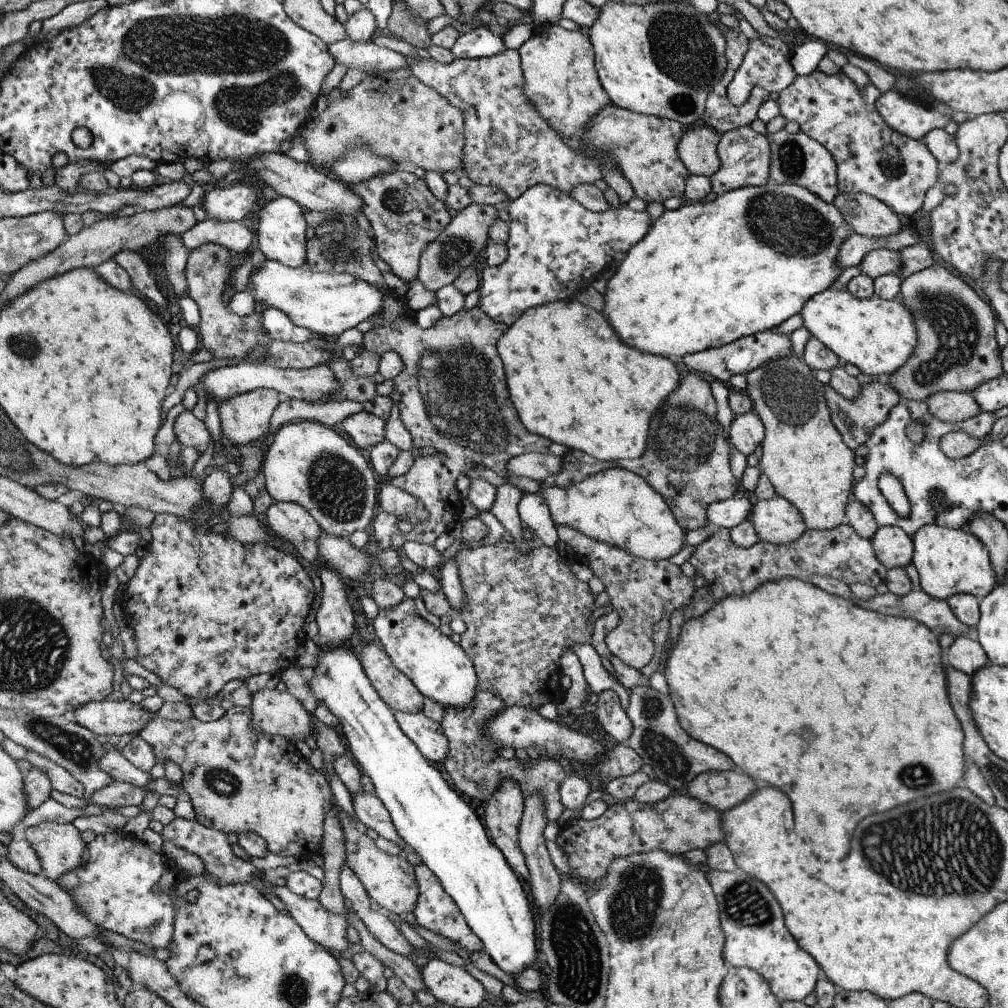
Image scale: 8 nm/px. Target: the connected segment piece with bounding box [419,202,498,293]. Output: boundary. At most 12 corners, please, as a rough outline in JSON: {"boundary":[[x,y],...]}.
{"boundary":[[470,203],[420,258],[435,293],[487,246],[498,207]]}

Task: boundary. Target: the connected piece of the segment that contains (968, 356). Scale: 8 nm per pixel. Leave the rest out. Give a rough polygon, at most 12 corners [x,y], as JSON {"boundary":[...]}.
{"boundary":[[937,261],[901,279],[905,399],[1000,378],[991,304]]}

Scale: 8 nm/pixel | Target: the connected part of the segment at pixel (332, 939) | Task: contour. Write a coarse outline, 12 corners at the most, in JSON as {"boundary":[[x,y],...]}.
{"boundary":[[271,886],[308,933],[323,947],[347,952],[347,920],[318,899]]}

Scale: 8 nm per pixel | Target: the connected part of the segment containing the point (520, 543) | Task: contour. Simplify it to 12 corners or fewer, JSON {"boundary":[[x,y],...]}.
{"boundary":[[511,484],[497,488],[489,510],[514,538],[523,553],[530,548],[522,538],[517,511],[523,492]]}

